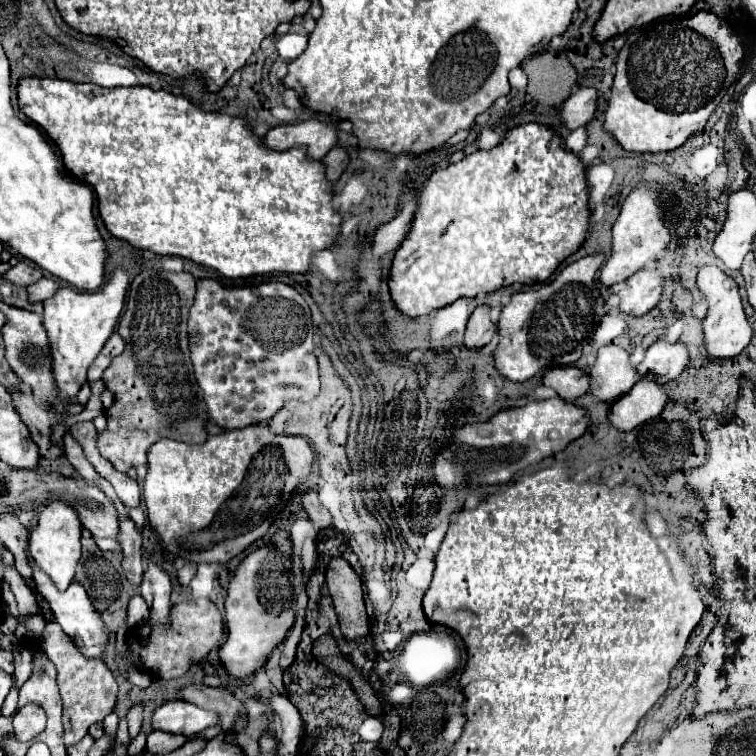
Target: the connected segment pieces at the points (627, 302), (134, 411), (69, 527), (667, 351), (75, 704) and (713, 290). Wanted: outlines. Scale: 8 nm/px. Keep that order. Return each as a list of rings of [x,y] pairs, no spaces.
[[[652,269],[636,271],[632,277],[628,277],[626,289],[618,291],[620,297],[618,309],[626,315],[636,315],[636,317],[648,313],[660,301],[662,283],[664,277],[658,271]]]
[[[142,271],[134,277],[128,291],[128,301],[124,315],[118,323],[118,333],[126,341],[124,353],[120,353],[110,367],[104,371],[104,385],[114,393],[114,403],[106,409],[106,429],[98,433],[98,451],[106,457],[118,471],[128,473],[132,467],[146,463],[148,449],[162,437],[184,441],[184,443],[204,443],[208,431],[204,425],[210,423],[208,407],[204,405],[204,395],[200,393],[198,381],[194,377],[190,349],[188,349],[188,311],[192,307],[196,293],[196,279],[182,271]]]
[[[52,501],[50,505],[46,505],[38,515],[36,529],[30,531],[30,555],[32,555],[34,563],[52,579],[52,583],[60,591],[68,589],[68,585],[74,579],[76,565],[80,561],[80,555],[82,555],[80,531],[82,531],[82,525],[78,521],[76,511],[60,501]]]
[[[658,339],[654,345],[648,347],[642,363],[638,365],[638,373],[644,377],[644,373],[650,373],[656,383],[668,383],[678,377],[678,373],[684,371],[684,365],[688,363],[688,351],[682,343],[666,343],[664,339]]]
[[[56,621],[48,623],[42,637],[40,637],[40,647],[46,651],[48,659],[56,665],[58,671],[58,687],[62,691],[62,701],[64,701],[64,741],[66,747],[78,743],[84,735],[88,735],[90,725],[102,723],[108,713],[112,713],[114,703],[116,703],[116,693],[118,685],[110,669],[104,665],[104,661],[96,659],[86,659],[80,655],[78,647],[72,643],[72,639],[60,629]]]
[[[702,267],[698,271],[698,289],[704,293],[708,301],[708,313],[702,321],[704,347],[706,347],[708,361],[736,357],[750,343],[750,337],[752,337],[752,329],[746,321],[736,281],[728,277],[724,271],[720,271],[718,267]]]

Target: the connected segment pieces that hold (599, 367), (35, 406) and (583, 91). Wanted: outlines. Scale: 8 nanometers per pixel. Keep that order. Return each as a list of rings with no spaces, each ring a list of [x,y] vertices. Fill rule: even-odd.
[[[606,345],[598,349],[596,363],[590,367],[590,395],[604,403],[612,403],[628,393],[636,381],[638,373],[622,347]]]
[[[12,393],[12,399],[16,411],[20,413],[20,419],[24,425],[28,425],[32,441],[40,449],[40,459],[58,459],[62,451],[50,443],[54,419],[48,409],[44,409],[40,401],[32,397],[32,393]]]
[[[578,87],[574,89],[572,97],[564,101],[560,107],[560,121],[566,125],[570,131],[584,127],[596,111],[596,89],[592,87]]]

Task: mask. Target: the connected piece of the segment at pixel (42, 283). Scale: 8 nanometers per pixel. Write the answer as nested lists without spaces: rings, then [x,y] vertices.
[[[40,279],[38,283],[28,287],[28,301],[30,303],[42,303],[46,299],[50,299],[56,293],[56,285],[52,279]]]

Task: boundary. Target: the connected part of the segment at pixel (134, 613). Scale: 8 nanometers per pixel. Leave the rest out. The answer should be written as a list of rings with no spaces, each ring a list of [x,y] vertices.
[[[134,595],[128,603],[128,627],[136,627],[148,621],[148,607],[140,595]]]

